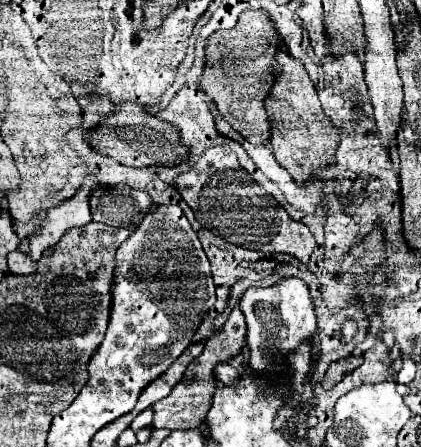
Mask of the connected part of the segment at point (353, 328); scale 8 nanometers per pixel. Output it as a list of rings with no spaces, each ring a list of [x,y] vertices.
[[[346,319],[342,325],[340,325],[340,343],[350,343],[358,333],[358,323],[354,319]]]

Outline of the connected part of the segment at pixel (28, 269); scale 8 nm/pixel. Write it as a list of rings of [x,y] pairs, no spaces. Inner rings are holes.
[[[19,250],[9,253],[7,262],[10,272],[17,275],[28,275],[37,269],[37,262],[32,261],[30,257]]]

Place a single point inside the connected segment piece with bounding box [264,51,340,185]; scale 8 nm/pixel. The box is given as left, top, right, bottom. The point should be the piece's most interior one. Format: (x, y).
(302, 138)

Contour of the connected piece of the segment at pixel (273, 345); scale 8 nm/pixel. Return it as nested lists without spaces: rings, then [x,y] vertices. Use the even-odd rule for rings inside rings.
[[[284,277],[276,285],[264,287],[264,289],[258,289],[258,287],[246,289],[246,293],[240,301],[240,309],[246,315],[246,323],[248,323],[248,335],[246,337],[248,337],[248,345],[252,349],[250,367],[256,373],[282,373],[284,371],[284,365],[282,365],[284,355],[290,349],[294,349],[300,341],[312,339],[316,333],[316,305],[312,301],[308,285],[298,277]]]

